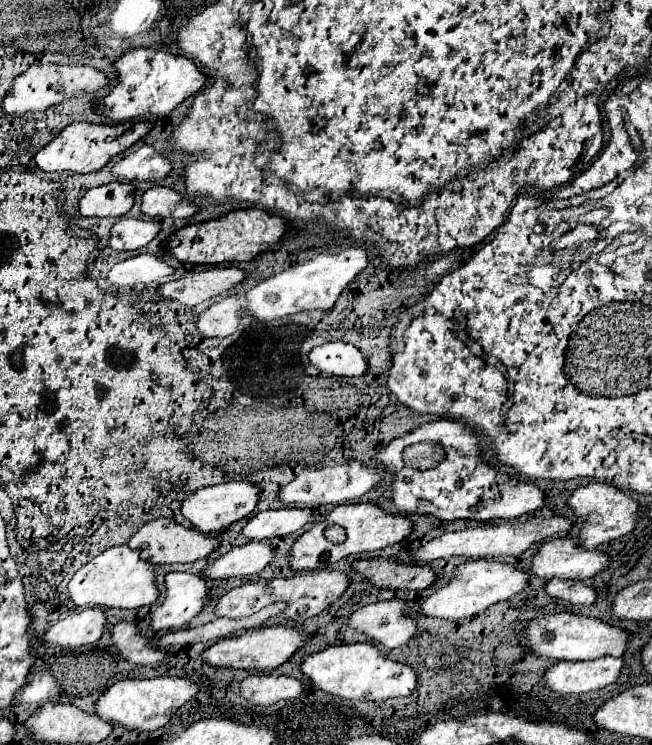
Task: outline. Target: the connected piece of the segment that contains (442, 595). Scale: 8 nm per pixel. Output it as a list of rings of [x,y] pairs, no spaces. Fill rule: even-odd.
[[[485,559],[463,563],[463,565],[459,565],[457,575],[453,577],[453,581],[447,587],[437,589],[431,597],[423,599],[421,615],[441,617],[441,619],[471,617],[471,615],[477,615],[499,601],[513,599],[517,593],[521,593],[529,585],[529,579],[531,579],[531,573],[521,571],[519,567],[509,565],[509,563],[485,561]]]

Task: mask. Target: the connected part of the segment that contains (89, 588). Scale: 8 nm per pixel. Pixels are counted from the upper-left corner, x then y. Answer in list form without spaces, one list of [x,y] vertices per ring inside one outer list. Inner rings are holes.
[[[127,545],[111,547],[97,555],[91,563],[83,565],[69,581],[69,597],[77,607],[117,607],[117,609],[137,609],[143,605],[153,605],[159,597],[155,585],[155,567],[139,555],[139,551]]]

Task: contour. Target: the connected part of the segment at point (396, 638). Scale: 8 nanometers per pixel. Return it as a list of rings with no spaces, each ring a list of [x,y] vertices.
[[[395,597],[391,601],[369,603],[357,609],[349,623],[353,629],[375,639],[375,645],[383,651],[403,647],[417,633],[417,619],[411,617],[407,601]]]

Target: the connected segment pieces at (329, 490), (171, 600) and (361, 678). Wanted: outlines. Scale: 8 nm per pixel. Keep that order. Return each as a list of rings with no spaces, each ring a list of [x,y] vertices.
[[[345,461],[341,465],[333,465],[333,467],[323,467],[323,469],[315,469],[315,471],[303,471],[301,475],[297,475],[297,479],[293,479],[279,495],[279,499],[283,501],[283,505],[287,507],[311,507],[315,509],[321,503],[333,503],[333,505],[341,505],[347,501],[353,501],[357,497],[361,497],[363,493],[367,493],[371,487],[375,487],[381,481],[381,469],[375,465],[365,465],[359,461]]]
[[[167,573],[165,587],[167,593],[163,605],[151,611],[151,627],[157,631],[169,631],[187,625],[203,611],[209,599],[209,589],[201,575]]]
[[[353,643],[353,645],[333,645],[319,653],[305,657],[301,665],[303,675],[325,693],[345,699],[359,701],[381,701],[391,697],[411,695],[417,687],[417,673],[399,661],[387,659],[375,645],[371,643]]]

